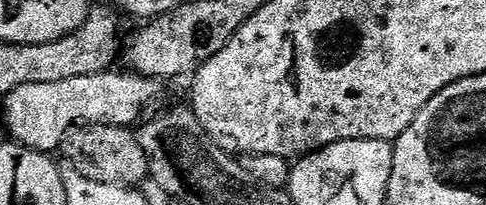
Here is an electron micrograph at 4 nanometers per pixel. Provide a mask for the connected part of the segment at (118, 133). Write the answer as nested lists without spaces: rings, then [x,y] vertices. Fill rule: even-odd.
[[[83,125],[82,127],[76,127],[68,133],[66,141],[61,146],[61,153],[64,153],[71,160],[68,162],[78,173],[97,183],[139,187],[142,186],[142,181],[146,182],[149,177],[147,156],[141,147],[138,136],[130,128],[122,125]]]

